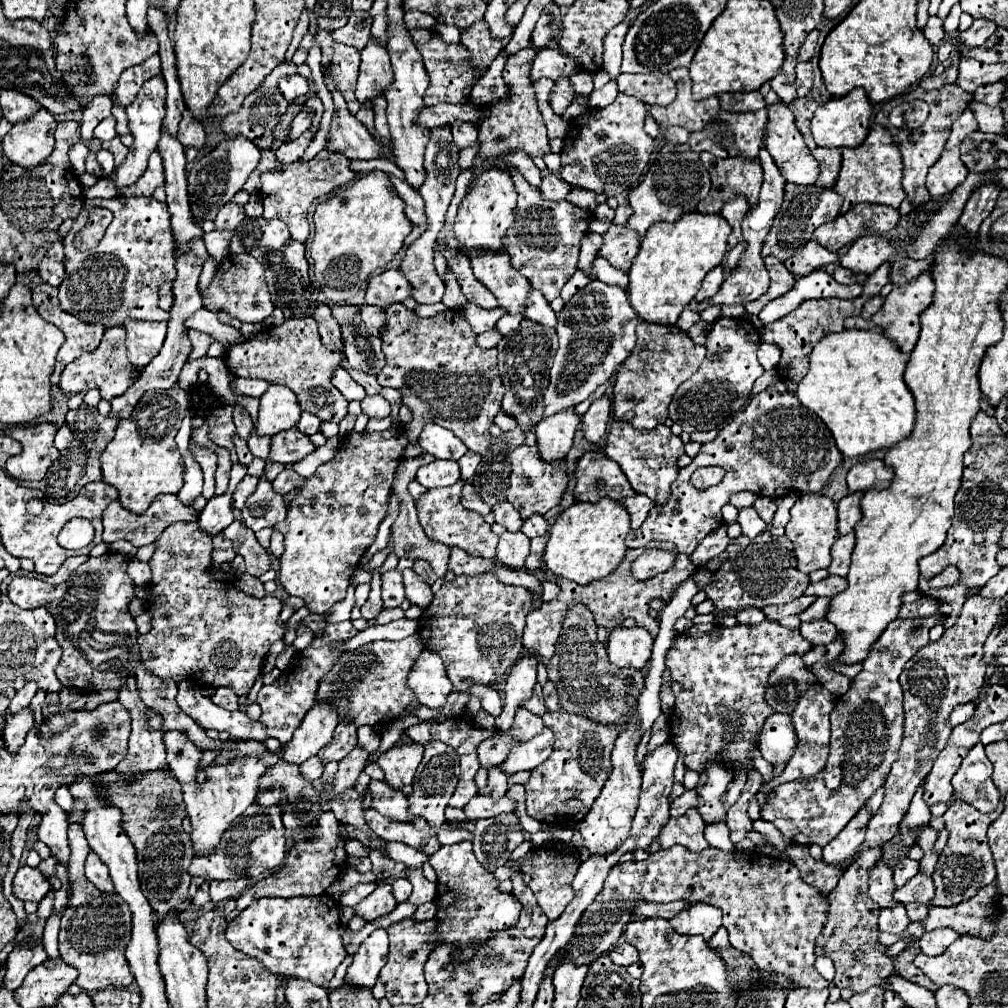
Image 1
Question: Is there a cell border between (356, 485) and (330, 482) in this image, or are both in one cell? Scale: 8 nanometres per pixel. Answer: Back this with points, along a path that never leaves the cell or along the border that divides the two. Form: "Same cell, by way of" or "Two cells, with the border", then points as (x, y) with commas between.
Same cell, by way of (337, 475)

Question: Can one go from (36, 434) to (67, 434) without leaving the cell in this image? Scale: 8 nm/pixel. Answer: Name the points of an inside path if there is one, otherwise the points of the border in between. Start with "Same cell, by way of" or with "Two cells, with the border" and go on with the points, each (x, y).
Two cells, with the border (58, 425), (58, 431), (54, 436), (54, 446), (60, 452)

